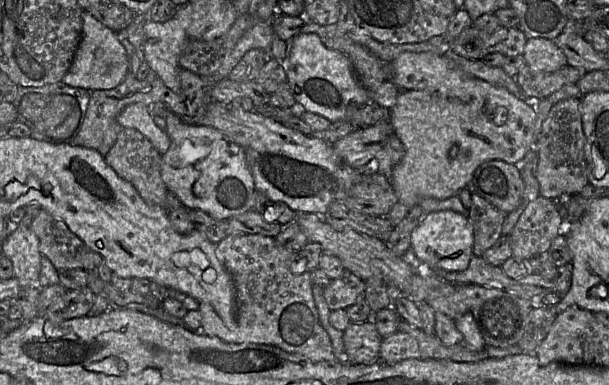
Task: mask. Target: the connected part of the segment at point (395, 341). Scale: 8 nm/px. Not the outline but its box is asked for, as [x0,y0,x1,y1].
[379,330,420,364]

